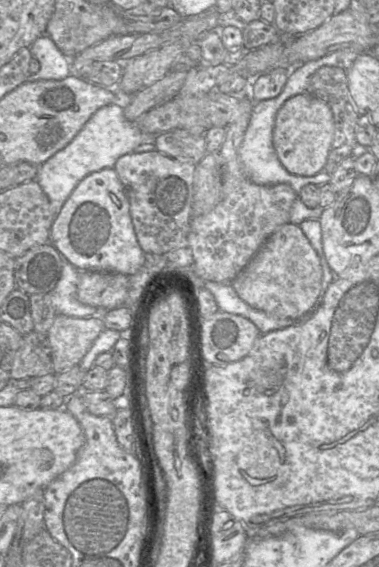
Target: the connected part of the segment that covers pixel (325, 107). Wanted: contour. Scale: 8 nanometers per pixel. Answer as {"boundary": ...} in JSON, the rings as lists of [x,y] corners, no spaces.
{"boundary":[[[304,92],[288,99],[277,113],[273,145],[283,167],[296,176],[315,176],[324,171],[334,138],[334,117],[329,105]]]}

